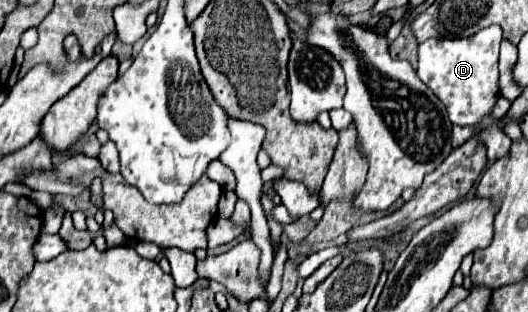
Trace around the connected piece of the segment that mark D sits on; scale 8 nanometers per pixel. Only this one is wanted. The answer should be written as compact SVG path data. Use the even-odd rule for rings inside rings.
M490 25L464 39L428 39L418 47L418 77L446 105L452 125L476 127L474 137L486 147L486 157L494 163L508 155L510 139L496 127L492 109L498 101L498 49L502 29Z

